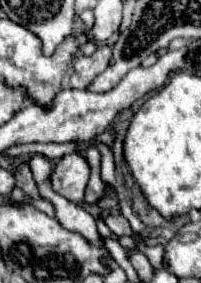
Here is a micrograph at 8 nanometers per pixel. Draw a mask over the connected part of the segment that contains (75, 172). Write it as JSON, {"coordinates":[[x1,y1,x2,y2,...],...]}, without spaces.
{"coordinates":[[74,151,70,155,64,155,58,165,52,171,52,189,66,197,68,201,80,205,88,211,97,223,98,232,102,237,111,237,111,230,100,219,102,209,97,205,88,205,84,203,84,189,90,177,90,165,84,157,82,151]]}

